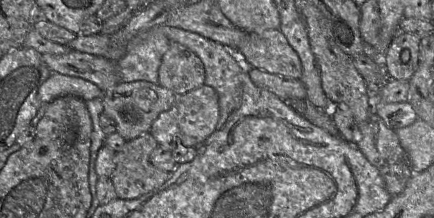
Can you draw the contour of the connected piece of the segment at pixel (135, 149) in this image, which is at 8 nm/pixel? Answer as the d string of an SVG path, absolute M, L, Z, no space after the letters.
M150 133L142 134L126 141L123 148L115 153L115 168L110 176L118 198L135 199L161 187L169 178L170 173L162 171L150 162L150 155L158 143Z

